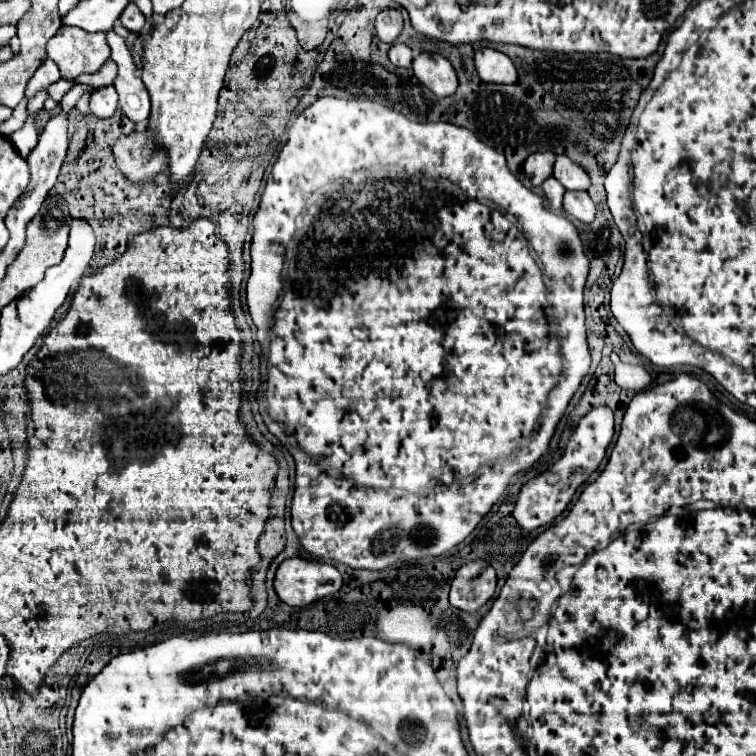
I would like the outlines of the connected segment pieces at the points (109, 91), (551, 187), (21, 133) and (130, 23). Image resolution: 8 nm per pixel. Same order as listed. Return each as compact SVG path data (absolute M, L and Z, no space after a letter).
M108 85L108 87L102 87L102 89L96 89L92 93L92 99L90 99L90 111L96 115L96 117L112 117L114 111L118 107L118 93L114 89L114 85Z
M548 177L544 183L542 183L542 189L546 193L546 199L550 203L550 207L556 211L556 209L562 209L562 197L564 197L564 187L554 179L554 177Z
M30 113L28 119L26 119L26 123L22 125L22 129L18 129L18 131L14 131L14 133L10 135L12 145L16 147L16 151L18 151L24 159L26 159L26 157L30 155L30 151L38 145L38 129L36 129L34 119L36 119L36 113Z
M130 3L126 9L124 9L124 13L120 15L120 23L128 29L128 31L132 31L132 33L136 33L136 31L140 31L142 29L142 25L144 25L144 15L140 13L140 9L136 7L136 3Z

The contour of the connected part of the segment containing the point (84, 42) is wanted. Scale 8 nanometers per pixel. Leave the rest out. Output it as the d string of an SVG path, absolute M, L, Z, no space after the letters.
M60 27L58 35L46 45L62 79L76 79L82 73L96 73L110 57L106 33L86 33L74 27Z

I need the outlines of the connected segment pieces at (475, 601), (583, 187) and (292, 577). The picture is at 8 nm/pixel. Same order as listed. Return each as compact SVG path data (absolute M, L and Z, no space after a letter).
M484 559L470 561L456 571L450 589L450 603L456 609L476 613L494 595L496 573Z
M564 155L556 157L556 165L554 165L554 177L566 187L566 189L576 189L576 191L588 191L590 185L590 177L588 173L576 165L574 161L570 161Z
M292 557L276 571L274 589L292 607L306 607L322 597L334 595L342 587L342 575L330 563Z

